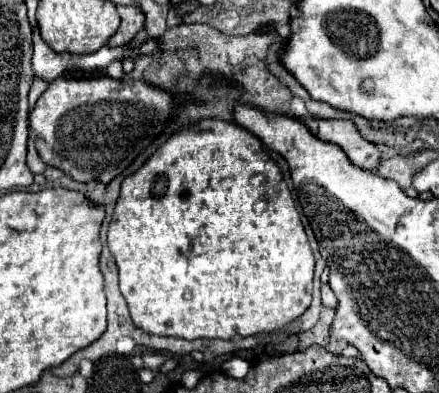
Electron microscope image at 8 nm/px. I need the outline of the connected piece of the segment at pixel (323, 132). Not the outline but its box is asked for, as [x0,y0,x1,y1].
[298,118,380,170]

